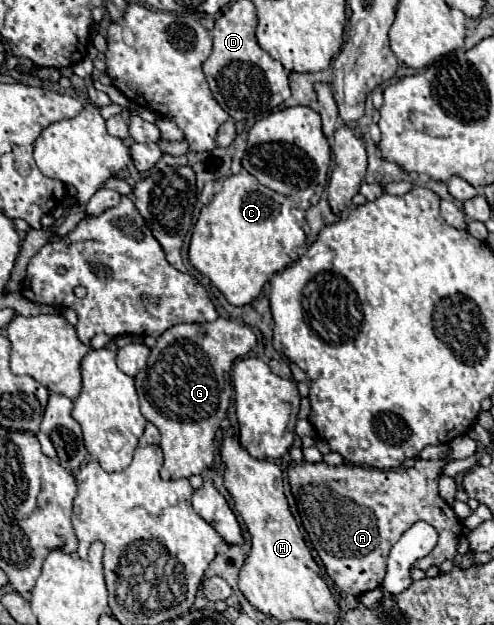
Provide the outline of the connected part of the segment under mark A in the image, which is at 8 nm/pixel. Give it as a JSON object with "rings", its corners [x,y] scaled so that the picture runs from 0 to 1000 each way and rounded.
{"rings":[[[929,698],[913,707],[905,733],[844,736],[828,752],[763,752],[719,742],[666,746],[658,739],[609,739],[589,746],[581,765],[601,819],[634,877],[662,909],[666,925],[694,947],[715,954],[759,944],[779,925],[779,899],[791,874],[848,832],[860,832],[885,848],[889,867],[872,886],[844,896],[844,909],[864,912],[877,902],[889,906],[901,896],[917,896],[925,890],[933,835],[913,810],[889,794],[885,771],[905,739],[949,733],[962,720],[966,707],[957,701]]]}

